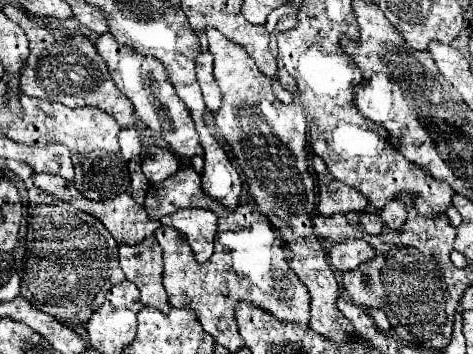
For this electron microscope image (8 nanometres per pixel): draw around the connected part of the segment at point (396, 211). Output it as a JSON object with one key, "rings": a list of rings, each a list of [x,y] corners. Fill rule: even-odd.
{"rings":[[[390,200],[384,208],[378,208],[374,212],[380,216],[380,222],[390,228],[400,228],[406,218],[406,210],[400,200]]]}

